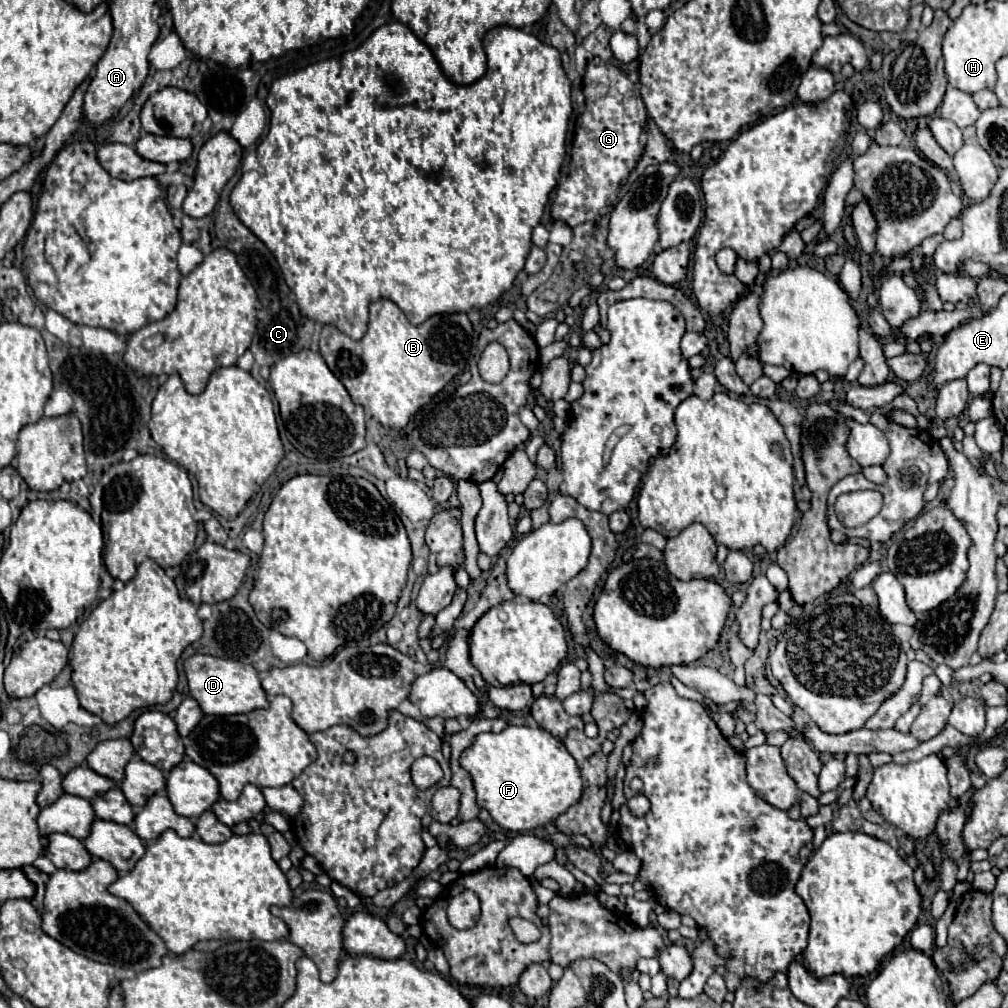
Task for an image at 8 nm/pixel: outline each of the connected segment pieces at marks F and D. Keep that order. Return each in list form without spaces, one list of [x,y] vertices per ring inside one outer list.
[[[508,725],[500,733],[480,733],[474,743],[460,755],[460,765],[470,773],[478,807],[486,809],[492,819],[506,831],[522,833],[536,829],[540,825],[552,823],[558,815],[562,815],[570,805],[578,803],[582,795],[582,777],[574,757],[566,751],[564,743],[552,737],[548,731],[540,727],[526,725]]]
[[[192,655],[184,661],[184,673],[188,679],[190,695],[198,701],[200,709],[206,715],[234,715],[246,713],[254,709],[262,709],[268,703],[266,693],[262,691],[258,671],[242,661],[232,659],[218,659],[212,655]]]

